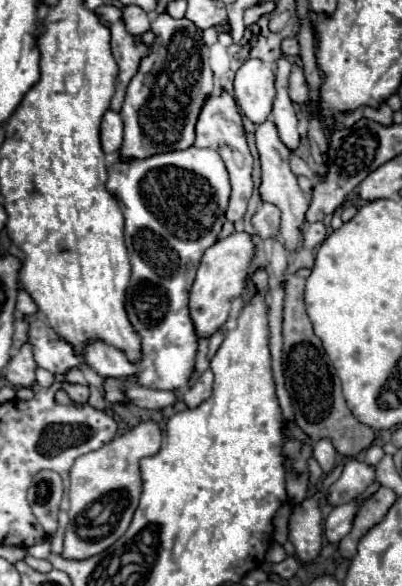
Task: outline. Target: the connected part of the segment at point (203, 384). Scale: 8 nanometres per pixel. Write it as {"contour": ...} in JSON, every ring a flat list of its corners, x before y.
{"contour":[[208,369,208,371,204,371,204,373,200,375,200,379,196,381,196,385,192,385,192,387,184,393,184,401,186,401,186,405,188,405,190,409,192,409,192,407,198,407,202,401,206,401,206,399,210,397,212,379,214,379,214,375,212,375,212,371]]}

